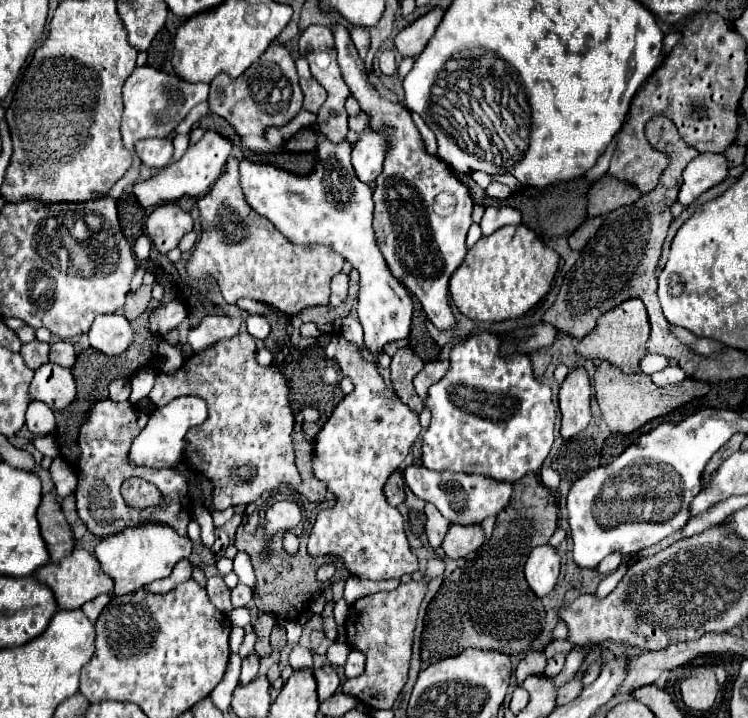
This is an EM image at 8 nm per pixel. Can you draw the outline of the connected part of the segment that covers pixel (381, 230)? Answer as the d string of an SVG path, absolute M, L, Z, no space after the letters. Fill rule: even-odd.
M335 26L333 36L339 54L337 60L351 94L357 98L361 110L369 116L371 130L385 134L389 140L383 172L377 176L377 188L373 192L373 230L377 246L385 256L391 274L419 298L427 318L439 330L451 330L455 318L447 298L447 284L467 252L465 236L473 222L473 200L469 196L469 190L451 174L449 166L443 164L443 160L425 152L419 132L411 120L411 112L399 102L389 102L381 98L377 90L369 86L363 60L359 60L349 32L343 26ZM445 190L457 196L457 208L451 216L443 218L433 212L433 198Z

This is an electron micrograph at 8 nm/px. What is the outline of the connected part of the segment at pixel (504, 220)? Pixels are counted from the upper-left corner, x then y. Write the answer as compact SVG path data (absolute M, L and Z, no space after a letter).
M489 206L485 208L485 214L479 222L483 236L493 234L495 230L499 230L501 226L509 226L509 224L521 224L521 212L509 206Z

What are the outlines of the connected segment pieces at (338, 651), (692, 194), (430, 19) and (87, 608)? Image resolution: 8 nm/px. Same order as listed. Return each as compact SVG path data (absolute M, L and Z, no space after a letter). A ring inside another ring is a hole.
M333 642L327 650L327 658L333 666L343 666L345 660L347 660L347 654L349 654L349 646L347 644L339 644L339 642Z
M699 154L683 170L683 186L679 192L679 202L689 206L705 190L723 182L729 174L727 158L723 154Z
M435 8L429 14L425 14L419 20L415 20L405 30L401 30L395 36L395 46L397 46L399 54L403 58L407 58L407 56L413 56L413 58L419 56L423 52L423 48L427 46L427 42L431 40L431 36L435 34L441 18L443 18L443 10Z
M103 594L103 596L99 596L99 598L95 598L95 600L91 600L91 602L87 602L81 610L87 614L87 618L91 620L91 622L95 622L97 620L97 616L101 614L101 610L109 604L109 600L113 598L113 594Z

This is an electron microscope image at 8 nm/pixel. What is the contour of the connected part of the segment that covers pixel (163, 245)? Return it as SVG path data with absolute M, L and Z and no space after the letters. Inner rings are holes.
M161 204L147 218L147 236L161 254L177 248L179 240L193 230L191 214L183 212L177 204Z

